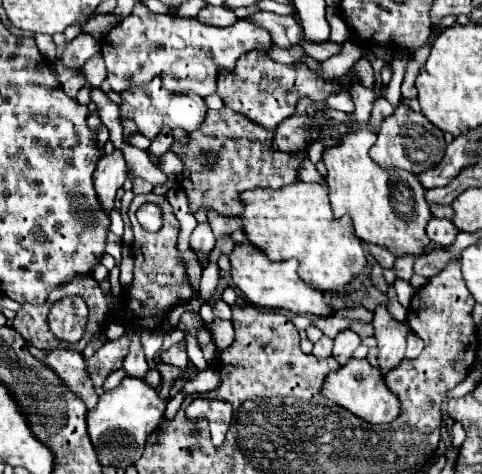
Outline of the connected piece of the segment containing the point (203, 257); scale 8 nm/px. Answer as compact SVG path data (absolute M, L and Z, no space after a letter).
M209 222L197 224L197 228L191 234L191 248L201 250L201 252L197 252L197 258L201 260L203 266L207 266L209 252L213 250L213 246L215 246L215 236L213 236L213 230L211 230Z

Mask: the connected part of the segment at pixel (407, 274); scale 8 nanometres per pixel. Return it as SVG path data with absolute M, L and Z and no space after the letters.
M411 254L397 258L397 262L395 262L397 276L403 278L403 280L411 280L411 276L413 276L413 264L415 264L415 256L411 256Z

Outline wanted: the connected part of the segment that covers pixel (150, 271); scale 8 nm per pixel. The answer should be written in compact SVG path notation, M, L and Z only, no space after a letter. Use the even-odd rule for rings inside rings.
M153 192L151 194L137 194L133 198L131 206L129 206L129 220L133 224L133 234L135 234L135 240L133 240L133 246L131 246L133 260L135 260L135 270L133 270L133 280L131 280L129 286L123 288L121 298L113 296L113 290L103 292L99 282L91 274L75 276L69 282L53 288L51 294L49 294L51 300L59 300L67 294L71 294L71 296L77 294L77 296L85 298L85 302L89 304L89 322L87 322L87 332L85 332L85 338L87 338L85 344L93 338L93 334L97 330L105 330L113 322L123 324L123 326L135 326L135 328L141 328L141 330L159 330L159 328L165 326L167 314L175 308L175 304L195 298L195 290L189 282L185 262L183 262L183 258L179 254L179 248L177 248L177 234L179 234L181 226L179 226L179 220L175 218L173 208L167 202L167 198L157 196ZM145 202L157 202L163 208L163 220L165 222L163 222L161 232L157 232L157 234L145 232L135 218L135 212Z

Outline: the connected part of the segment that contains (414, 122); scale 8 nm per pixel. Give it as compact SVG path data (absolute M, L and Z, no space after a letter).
M399 104L391 116L387 116L379 128L377 142L371 148L371 158L381 166L399 166L413 174L423 174L429 168L435 168L445 156L445 138L443 130L431 124L421 112L415 112L409 104Z

